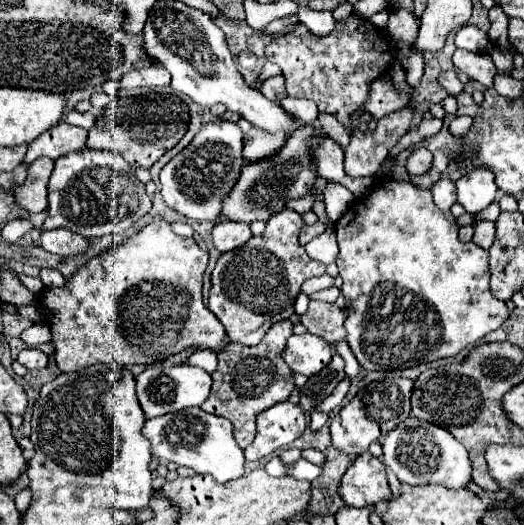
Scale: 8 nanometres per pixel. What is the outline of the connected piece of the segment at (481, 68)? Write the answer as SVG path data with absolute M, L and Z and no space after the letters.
M455 50L453 54L453 64L465 72L471 80L483 84L483 86L491 86L493 84L493 76L497 74L497 68L491 60L488 53L465 52L465 50Z

